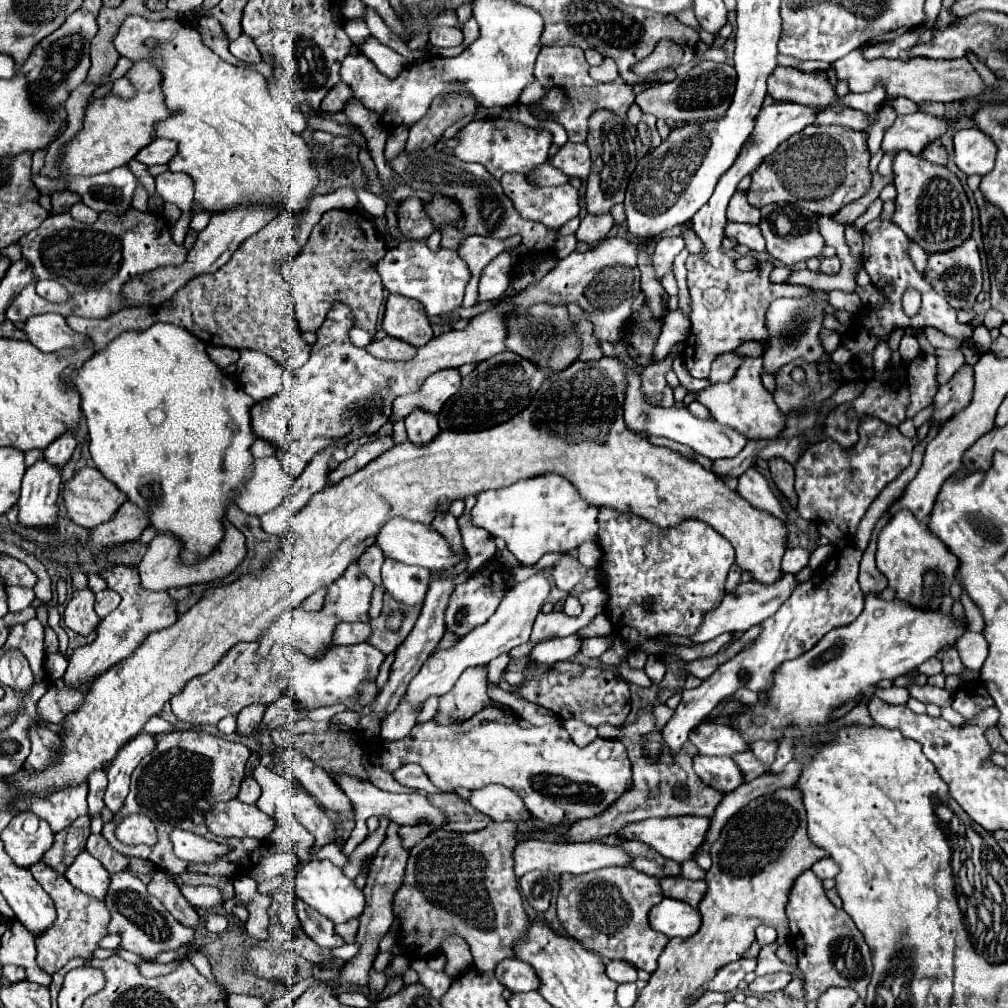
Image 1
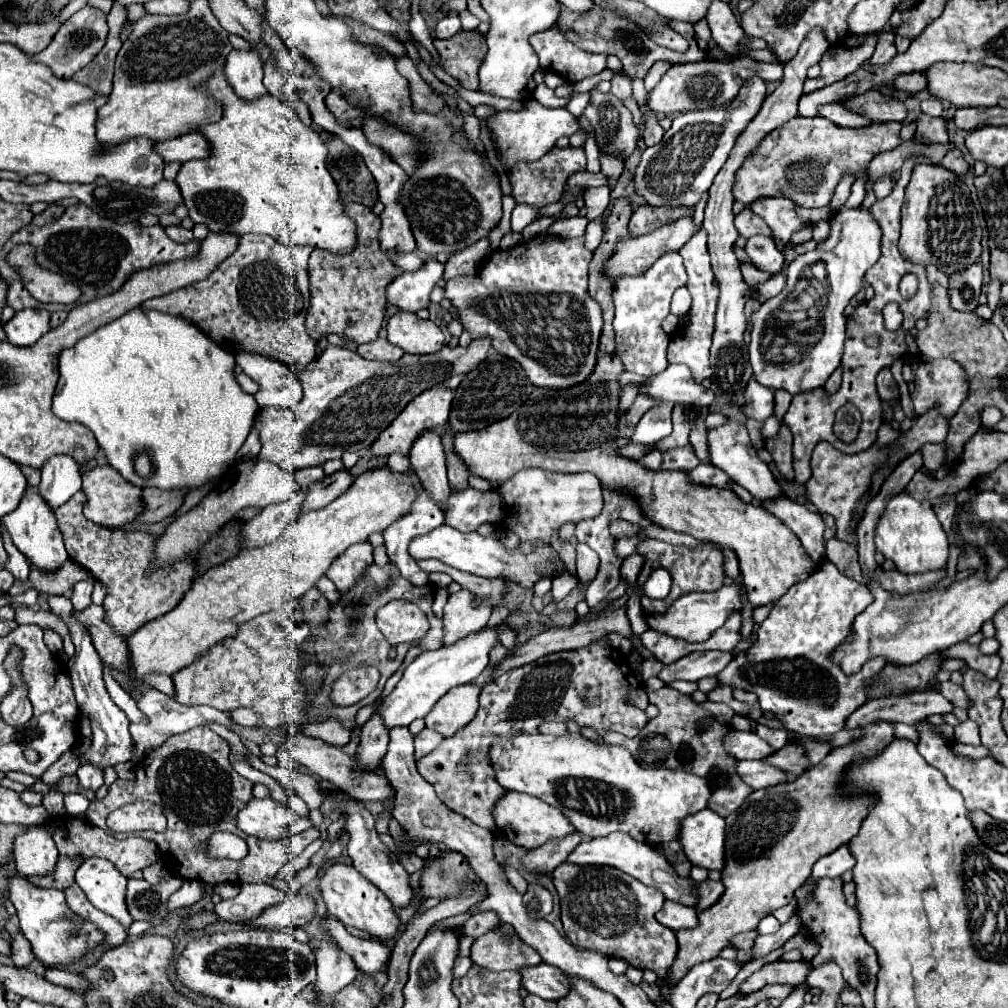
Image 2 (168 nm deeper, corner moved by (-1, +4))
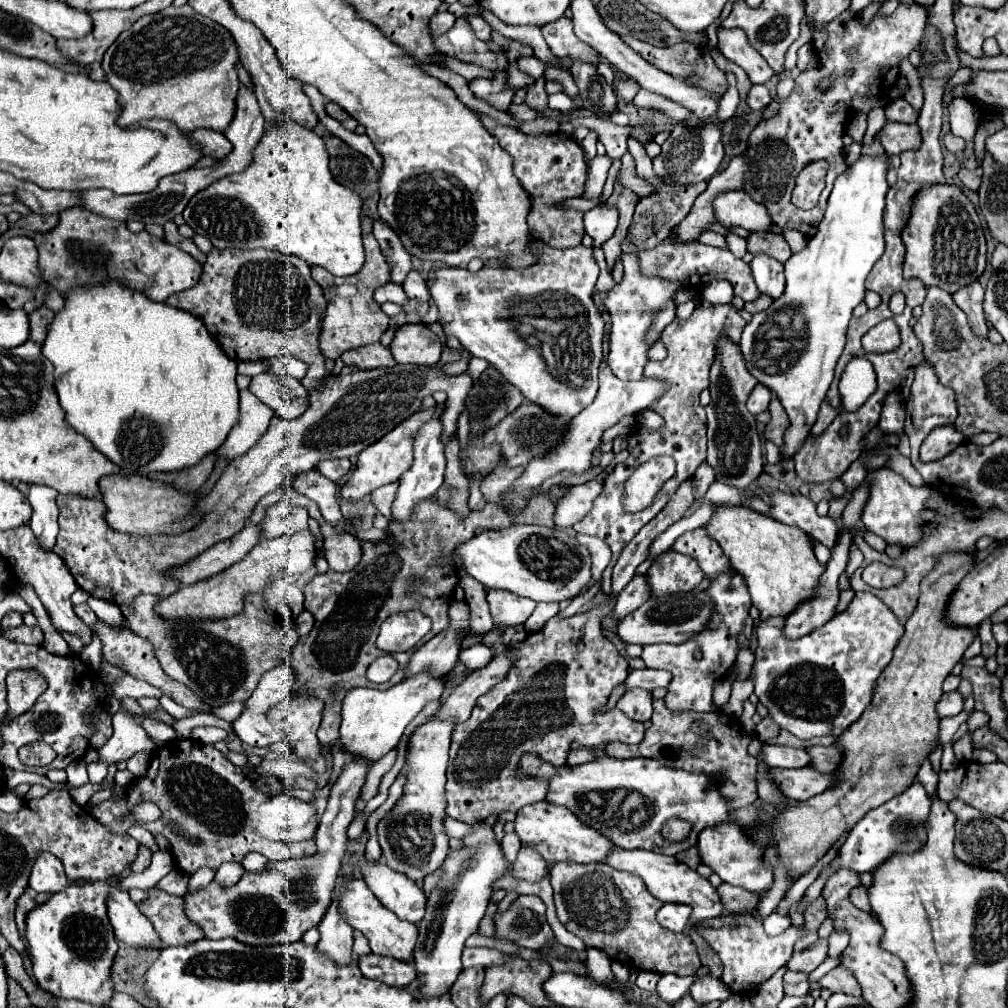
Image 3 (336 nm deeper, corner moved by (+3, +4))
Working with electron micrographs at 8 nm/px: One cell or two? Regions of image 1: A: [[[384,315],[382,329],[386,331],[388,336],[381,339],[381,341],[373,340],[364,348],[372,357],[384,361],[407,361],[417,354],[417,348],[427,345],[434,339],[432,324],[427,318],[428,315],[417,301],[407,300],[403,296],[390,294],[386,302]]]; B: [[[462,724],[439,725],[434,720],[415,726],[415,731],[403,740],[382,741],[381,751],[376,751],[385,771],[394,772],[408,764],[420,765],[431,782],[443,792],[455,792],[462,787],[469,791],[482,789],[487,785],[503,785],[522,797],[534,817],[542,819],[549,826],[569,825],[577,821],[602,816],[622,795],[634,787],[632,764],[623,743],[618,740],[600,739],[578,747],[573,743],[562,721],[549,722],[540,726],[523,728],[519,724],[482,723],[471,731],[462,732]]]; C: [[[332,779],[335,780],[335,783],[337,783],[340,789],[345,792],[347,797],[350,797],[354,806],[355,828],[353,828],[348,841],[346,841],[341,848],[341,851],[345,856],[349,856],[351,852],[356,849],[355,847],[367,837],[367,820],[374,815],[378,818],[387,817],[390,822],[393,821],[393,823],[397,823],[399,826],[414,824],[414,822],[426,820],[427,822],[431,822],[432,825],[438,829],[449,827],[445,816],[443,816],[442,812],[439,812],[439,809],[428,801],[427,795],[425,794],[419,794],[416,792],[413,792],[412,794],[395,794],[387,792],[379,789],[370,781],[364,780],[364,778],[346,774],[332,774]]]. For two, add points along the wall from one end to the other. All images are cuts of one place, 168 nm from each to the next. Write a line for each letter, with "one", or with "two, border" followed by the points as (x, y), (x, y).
A: two, border (388, 336), (399, 338), (416, 348)
B: one
C: one

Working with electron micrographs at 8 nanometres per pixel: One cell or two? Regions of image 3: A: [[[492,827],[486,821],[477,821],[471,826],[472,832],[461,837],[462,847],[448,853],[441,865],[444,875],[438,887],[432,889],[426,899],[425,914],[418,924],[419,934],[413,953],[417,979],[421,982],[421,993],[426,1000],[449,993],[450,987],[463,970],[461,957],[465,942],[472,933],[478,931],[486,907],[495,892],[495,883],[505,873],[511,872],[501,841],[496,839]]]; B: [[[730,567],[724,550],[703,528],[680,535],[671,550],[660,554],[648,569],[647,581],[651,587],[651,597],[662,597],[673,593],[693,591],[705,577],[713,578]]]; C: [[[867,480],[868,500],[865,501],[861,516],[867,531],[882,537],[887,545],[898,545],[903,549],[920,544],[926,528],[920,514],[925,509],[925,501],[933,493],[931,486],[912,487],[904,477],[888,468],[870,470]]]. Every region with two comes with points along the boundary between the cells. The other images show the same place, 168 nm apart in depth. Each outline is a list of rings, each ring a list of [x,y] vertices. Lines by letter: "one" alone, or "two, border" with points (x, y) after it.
A: one
B: two, border (671, 550), (691, 556), (705, 576)
C: one

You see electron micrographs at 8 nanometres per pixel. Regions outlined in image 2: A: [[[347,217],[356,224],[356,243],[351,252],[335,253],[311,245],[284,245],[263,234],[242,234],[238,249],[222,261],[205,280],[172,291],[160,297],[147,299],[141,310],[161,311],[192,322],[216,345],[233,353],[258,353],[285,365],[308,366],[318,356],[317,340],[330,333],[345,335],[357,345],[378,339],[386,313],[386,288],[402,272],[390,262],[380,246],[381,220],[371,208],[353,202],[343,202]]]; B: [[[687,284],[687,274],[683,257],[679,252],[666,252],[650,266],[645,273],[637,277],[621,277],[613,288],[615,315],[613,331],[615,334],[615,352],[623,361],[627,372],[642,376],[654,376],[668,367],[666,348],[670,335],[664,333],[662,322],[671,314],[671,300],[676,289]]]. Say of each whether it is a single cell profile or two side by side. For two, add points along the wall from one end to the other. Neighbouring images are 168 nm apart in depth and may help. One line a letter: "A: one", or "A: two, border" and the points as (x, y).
A: two, border (313, 248), (307, 261), (309, 302), (305, 312), (304, 327), (307, 334), (316, 340)
B: one

